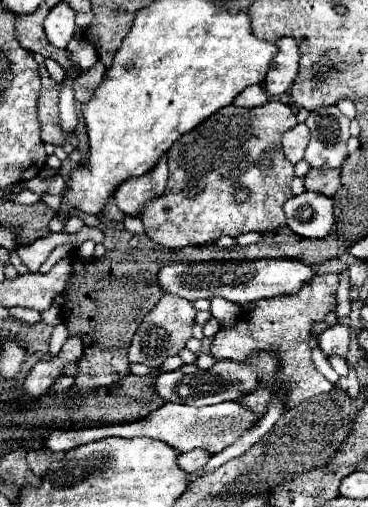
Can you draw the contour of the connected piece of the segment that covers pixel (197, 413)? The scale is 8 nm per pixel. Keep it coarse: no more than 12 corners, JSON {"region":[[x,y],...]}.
{"region":[[235,401],[165,403],[131,423],[53,429],[51,451],[151,437],[187,453],[223,451],[259,419]]}

